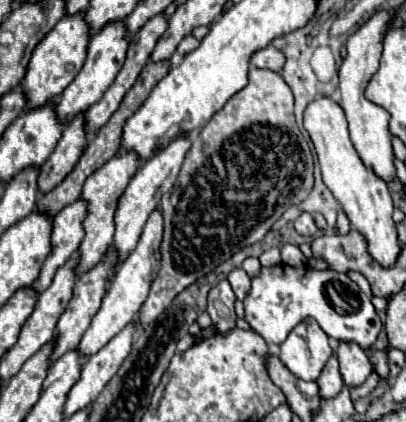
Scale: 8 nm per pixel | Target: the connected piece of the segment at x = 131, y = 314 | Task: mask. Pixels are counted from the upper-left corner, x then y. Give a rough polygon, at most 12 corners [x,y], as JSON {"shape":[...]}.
{"shape":[[153,211],[117,269],[79,349],[105,347],[141,311],[161,267]]}

